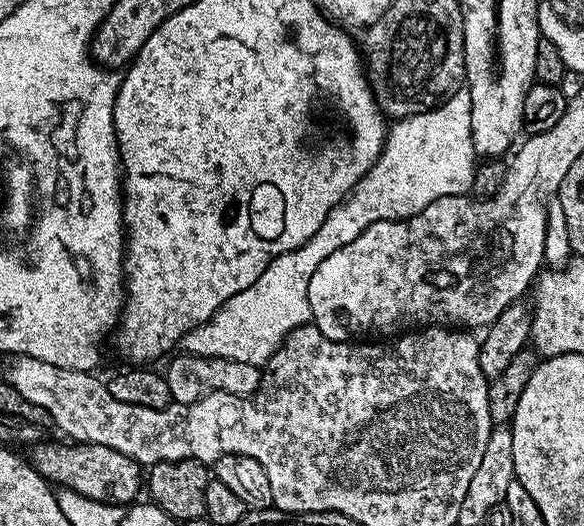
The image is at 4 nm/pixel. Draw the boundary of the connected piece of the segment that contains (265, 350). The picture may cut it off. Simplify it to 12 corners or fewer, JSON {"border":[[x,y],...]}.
{"border":[[462,87],[388,130],[381,158],[303,247],[185,336],[264,366],[310,324],[315,267],[376,221],[470,192]]}

